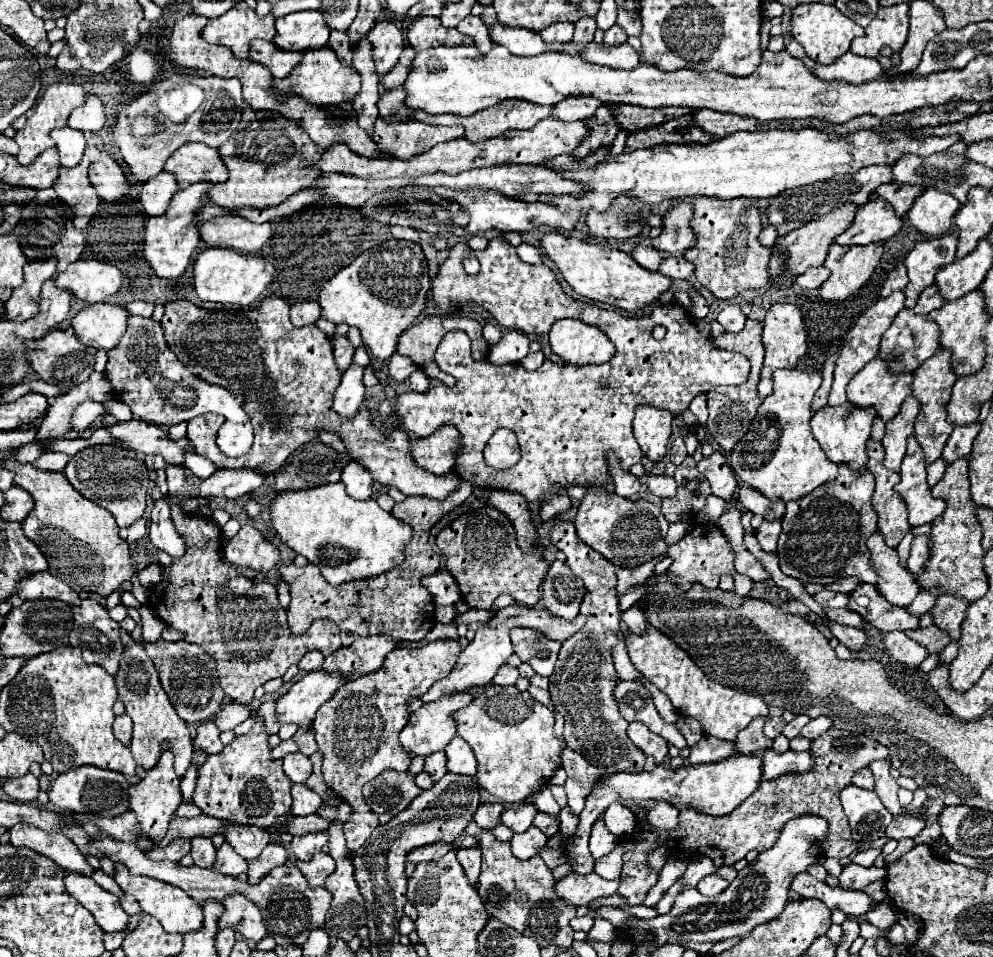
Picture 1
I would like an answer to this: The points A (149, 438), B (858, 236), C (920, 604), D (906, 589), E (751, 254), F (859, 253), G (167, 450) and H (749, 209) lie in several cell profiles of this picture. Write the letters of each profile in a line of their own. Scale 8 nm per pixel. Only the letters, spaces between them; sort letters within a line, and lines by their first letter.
A G
B
C
D
E H
F

